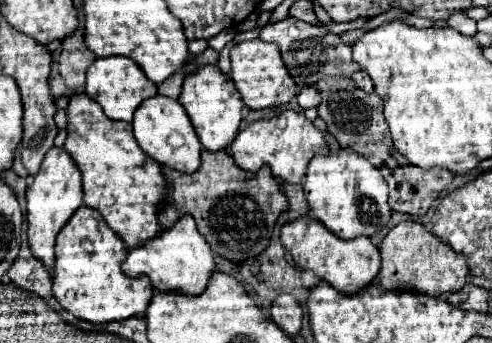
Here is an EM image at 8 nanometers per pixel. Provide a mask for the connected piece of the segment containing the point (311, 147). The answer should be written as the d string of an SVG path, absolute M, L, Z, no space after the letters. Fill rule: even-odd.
M286 111L284 113L284 129L280 129L278 119L270 121L256 121L250 123L246 129L238 133L234 143L230 145L230 153L238 167L244 171L258 171L262 165L268 165L276 177L280 177L284 183L302 183L306 175L306 167L310 159L320 153L328 155L328 143L324 139L324 133L314 127L310 119L304 117L304 113L298 111Z

